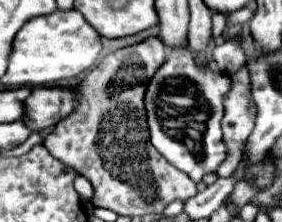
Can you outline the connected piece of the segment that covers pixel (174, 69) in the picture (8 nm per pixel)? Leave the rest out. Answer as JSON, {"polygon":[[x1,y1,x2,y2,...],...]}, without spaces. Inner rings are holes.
{"polygon":[[170,49,166,65,158,69,154,81,150,81,150,89,146,93,146,109,148,109,148,125,150,125,150,141,152,145,180,171,188,173,196,183,218,169,218,165,226,157,226,147,222,143,220,119,224,115,222,99,230,89,230,77,220,71,200,69,194,65,188,49]]}

